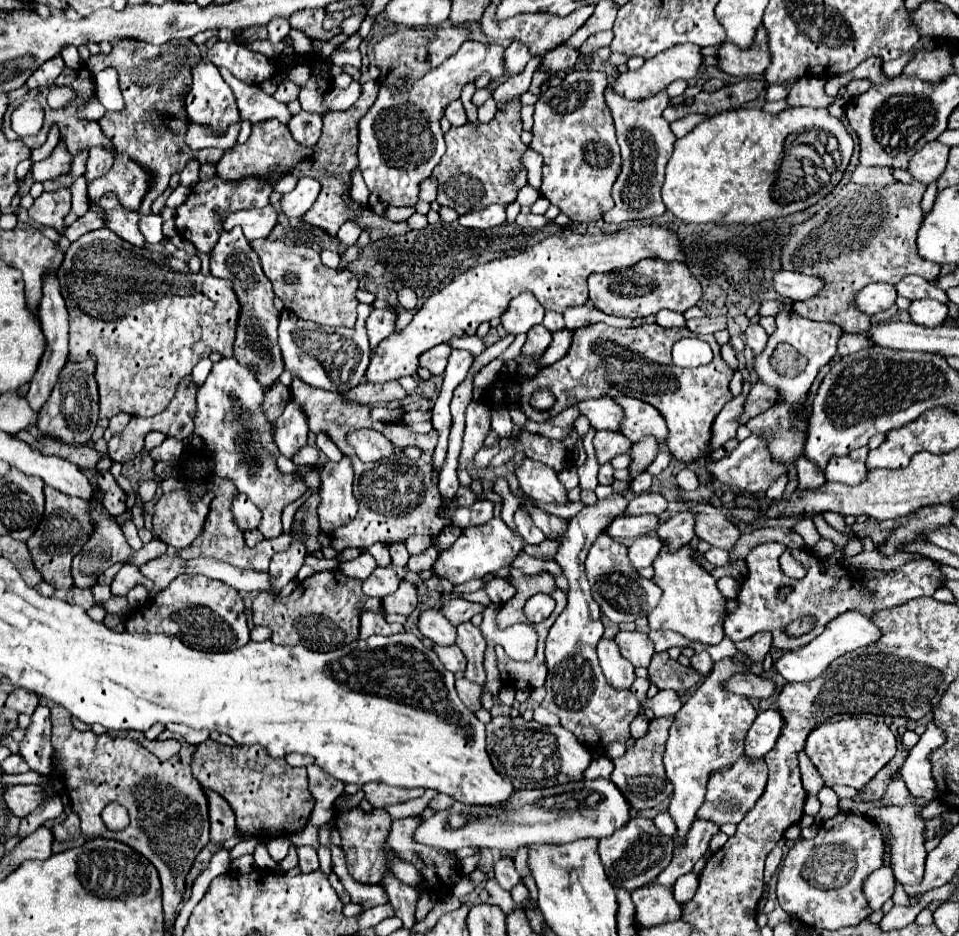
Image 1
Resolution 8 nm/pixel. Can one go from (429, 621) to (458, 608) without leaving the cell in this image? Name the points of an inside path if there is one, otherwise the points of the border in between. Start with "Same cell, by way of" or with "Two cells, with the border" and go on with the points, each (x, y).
Two cells, with the border (440, 609), (443, 612), (443, 615), (445, 615), (445, 617), (456, 628)

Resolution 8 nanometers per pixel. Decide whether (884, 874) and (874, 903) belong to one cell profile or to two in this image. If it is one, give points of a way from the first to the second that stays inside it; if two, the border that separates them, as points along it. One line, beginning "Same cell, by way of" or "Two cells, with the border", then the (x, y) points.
Same cell, by way of (874, 889)

